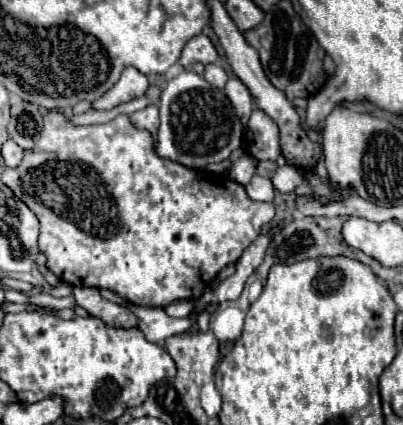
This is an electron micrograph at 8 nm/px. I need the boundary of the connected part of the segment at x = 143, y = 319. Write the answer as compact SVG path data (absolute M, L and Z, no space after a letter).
M99 289L101 295L113 303L123 303L127 305L135 315L137 315L137 325L139 329L145 333L145 337L157 345L163 345L165 339L173 337L173 335L183 335L189 329L195 327L199 313L195 313L193 317L183 317L183 319L173 319L169 317L163 309L153 309L153 307L137 307L133 303L129 303L127 299L121 299L117 293L109 291L109 289Z

